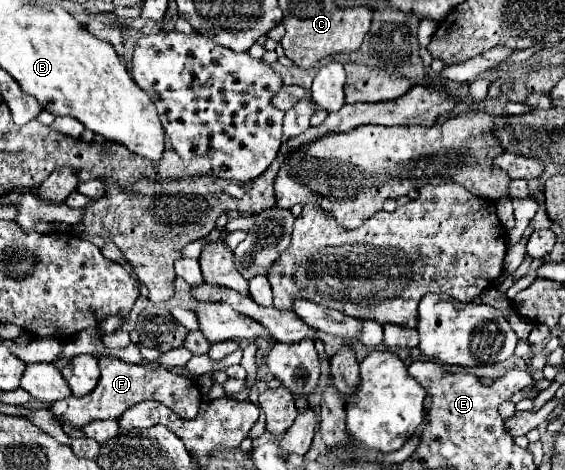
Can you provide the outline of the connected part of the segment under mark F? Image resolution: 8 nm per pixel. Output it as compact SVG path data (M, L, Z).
M102 357L98 359L100 365L100 379L98 385L92 393L84 397L66 397L60 399L50 407L50 411L60 419L68 421L72 427L82 427L84 423L90 423L90 419L114 419L120 417L128 407L142 403L142 401L158 401L164 403L168 409L172 409L178 417L182 419L192 419L198 413L202 393L196 391L196 383L170 373L166 369L156 369L156 371L146 371L142 365L132 365L122 359L112 359L112 357Z

